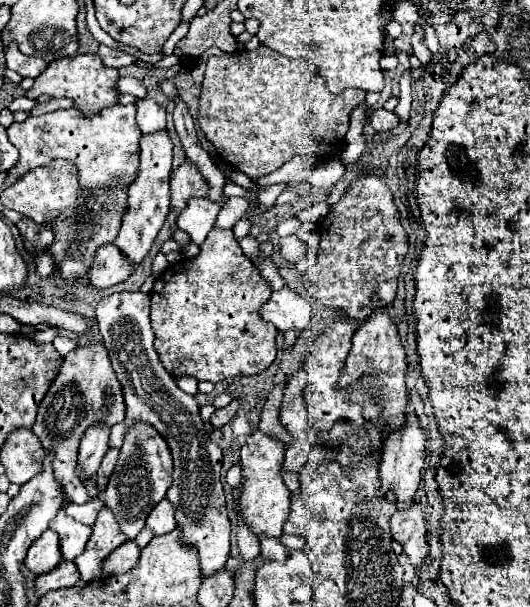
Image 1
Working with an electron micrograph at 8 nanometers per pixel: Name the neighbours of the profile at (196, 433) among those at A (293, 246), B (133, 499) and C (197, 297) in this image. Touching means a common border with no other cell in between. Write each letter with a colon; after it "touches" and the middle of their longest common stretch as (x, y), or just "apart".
A: apart
B: touches (165, 441)
C: touches (154, 340)

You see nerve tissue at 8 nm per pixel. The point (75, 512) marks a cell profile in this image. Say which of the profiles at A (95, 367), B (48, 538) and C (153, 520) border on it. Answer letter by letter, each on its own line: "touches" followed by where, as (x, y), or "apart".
A: touches (81, 503)
B: apart
C: apart

